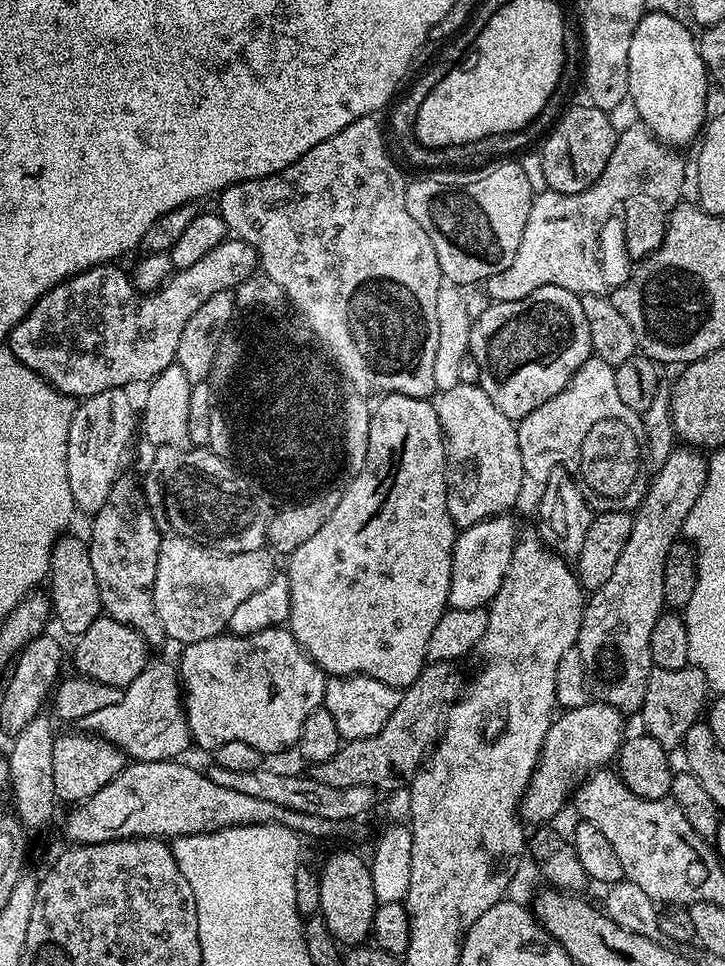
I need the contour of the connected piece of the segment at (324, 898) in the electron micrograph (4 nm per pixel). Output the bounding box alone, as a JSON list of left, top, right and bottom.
[319,852,378,946]

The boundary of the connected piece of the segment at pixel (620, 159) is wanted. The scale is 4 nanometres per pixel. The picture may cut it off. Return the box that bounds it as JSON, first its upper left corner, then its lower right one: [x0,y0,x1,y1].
[482,126,684,302]

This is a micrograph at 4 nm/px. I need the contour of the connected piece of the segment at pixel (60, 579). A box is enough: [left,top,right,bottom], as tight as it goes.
[50,534,102,638]

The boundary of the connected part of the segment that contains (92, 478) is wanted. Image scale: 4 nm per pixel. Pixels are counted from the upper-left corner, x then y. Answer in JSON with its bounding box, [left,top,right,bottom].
[66,388,138,514]

